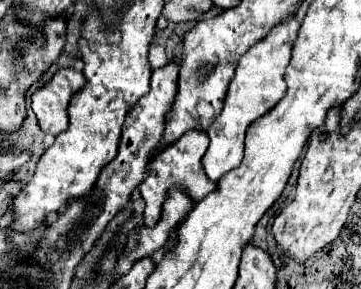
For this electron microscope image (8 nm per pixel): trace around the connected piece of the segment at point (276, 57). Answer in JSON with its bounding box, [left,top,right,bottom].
[203,17,299,181]

